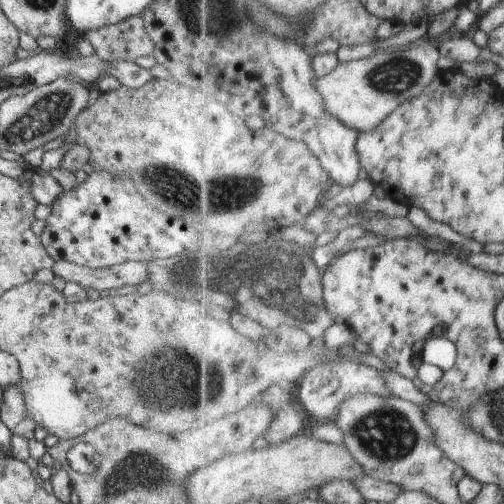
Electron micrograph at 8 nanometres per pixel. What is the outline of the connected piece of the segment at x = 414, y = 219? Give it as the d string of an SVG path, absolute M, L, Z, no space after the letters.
M413 204L408 206L408 208L409 216L407 216L407 219L422 234L438 236L448 241L449 244L461 244L463 248L472 253L480 253L483 250L483 243L457 233L448 224L433 220L423 208L414 206Z

